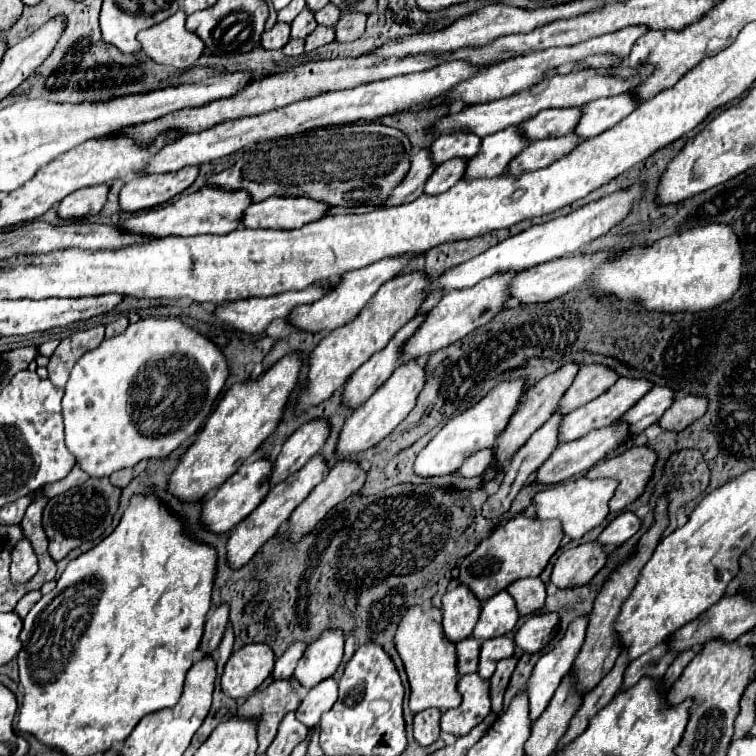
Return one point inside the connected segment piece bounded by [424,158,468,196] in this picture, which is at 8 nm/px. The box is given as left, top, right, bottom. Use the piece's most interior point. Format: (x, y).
(447, 174)

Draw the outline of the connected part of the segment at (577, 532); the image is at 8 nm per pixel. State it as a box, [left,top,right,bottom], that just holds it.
[532,478,616,540]

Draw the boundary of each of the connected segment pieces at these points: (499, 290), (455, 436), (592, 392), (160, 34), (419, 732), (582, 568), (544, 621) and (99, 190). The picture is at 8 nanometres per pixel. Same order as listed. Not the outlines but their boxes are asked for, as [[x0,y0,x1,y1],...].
[[402,272,518,362],[414,378,526,478],[558,364,620,412],[138,10,204,70],[414,708,440,746],[550,542,606,588],[514,614,558,652],[58,184,110,220]]

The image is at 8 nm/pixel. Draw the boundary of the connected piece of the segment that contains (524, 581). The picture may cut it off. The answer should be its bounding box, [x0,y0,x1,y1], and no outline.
[506,578,546,616]

